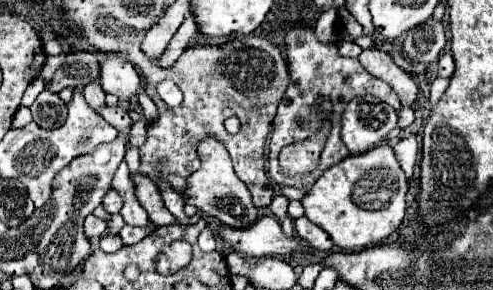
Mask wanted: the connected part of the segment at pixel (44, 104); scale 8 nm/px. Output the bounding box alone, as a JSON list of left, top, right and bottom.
[31,91,67,129]

